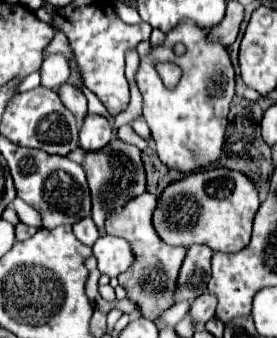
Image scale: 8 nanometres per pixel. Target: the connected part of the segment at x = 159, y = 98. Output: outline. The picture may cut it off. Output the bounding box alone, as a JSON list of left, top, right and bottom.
[135,23,235,173]

